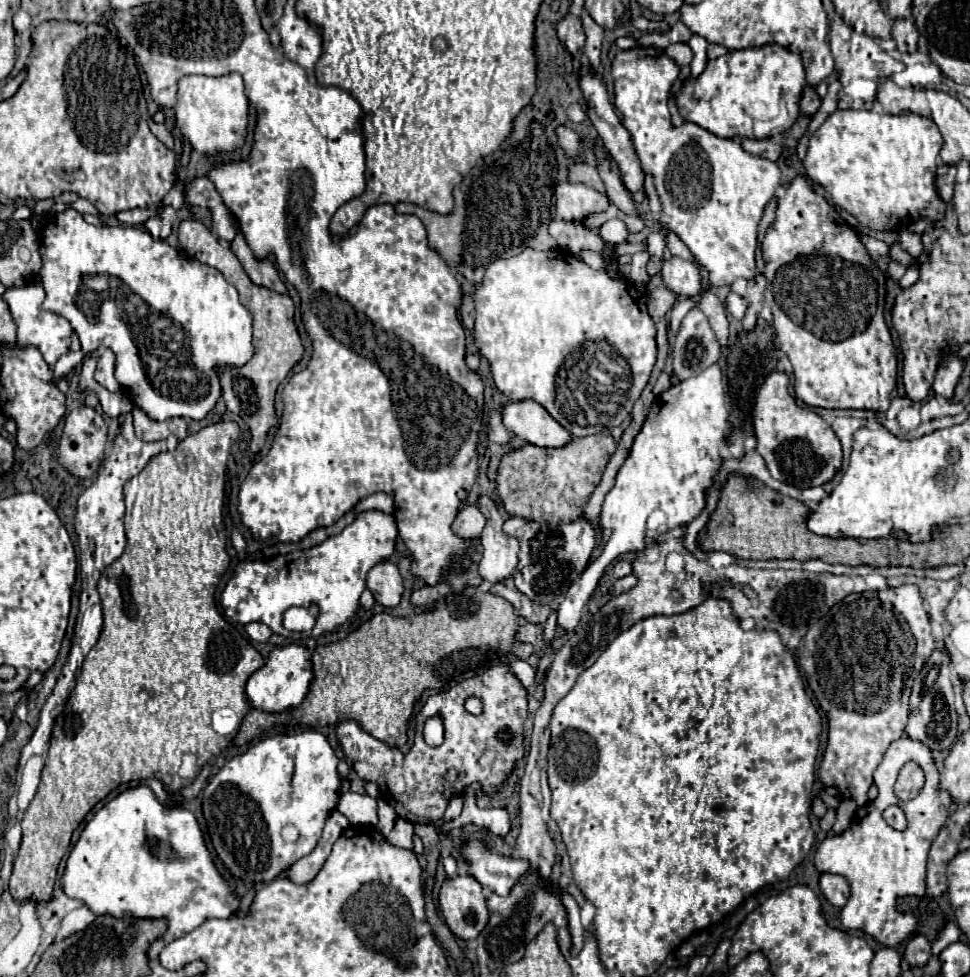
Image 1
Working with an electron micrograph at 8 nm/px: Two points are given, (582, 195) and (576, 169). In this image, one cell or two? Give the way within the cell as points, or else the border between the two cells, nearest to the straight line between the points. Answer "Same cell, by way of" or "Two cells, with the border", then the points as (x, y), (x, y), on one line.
Two cells, with the border (567, 184), (581, 183), (590, 186), (591, 188), (595, 188), (595, 190), (598, 190), (599, 192), (606, 193)

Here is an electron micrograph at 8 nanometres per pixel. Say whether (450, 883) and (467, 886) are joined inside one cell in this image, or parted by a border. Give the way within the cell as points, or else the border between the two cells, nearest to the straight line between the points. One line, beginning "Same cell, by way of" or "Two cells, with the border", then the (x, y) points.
Same cell, by way of (459, 883)

